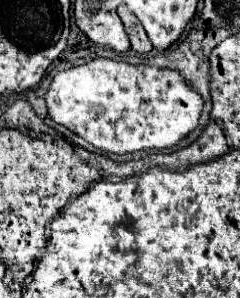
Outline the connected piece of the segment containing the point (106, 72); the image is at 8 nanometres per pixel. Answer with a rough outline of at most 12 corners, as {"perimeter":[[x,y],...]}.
{"perimeter":[[178,70],[58,72],[48,116],[112,154],[164,150],[204,100]]}

